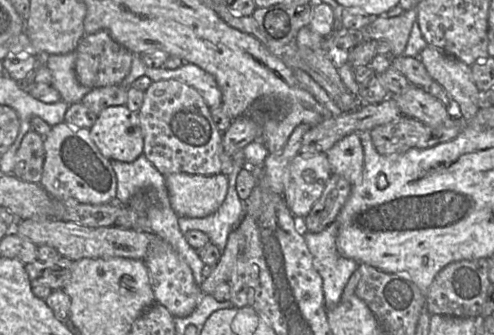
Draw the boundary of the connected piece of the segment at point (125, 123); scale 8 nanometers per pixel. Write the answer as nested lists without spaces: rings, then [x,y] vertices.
[[[126,105],[109,106],[103,109],[89,132],[94,144],[109,160],[133,162],[143,153],[144,136],[138,112],[129,110]]]

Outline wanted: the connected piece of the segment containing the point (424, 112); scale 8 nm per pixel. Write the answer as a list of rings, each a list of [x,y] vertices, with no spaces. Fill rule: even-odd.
[[[410,85],[405,91],[392,96],[404,116],[415,118],[431,127],[441,126],[452,118],[446,106],[424,88]]]

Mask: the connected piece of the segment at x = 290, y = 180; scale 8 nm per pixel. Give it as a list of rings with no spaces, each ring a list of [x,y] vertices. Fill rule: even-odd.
[[[298,153],[287,170],[284,200],[294,217],[306,217],[331,177],[326,153]]]

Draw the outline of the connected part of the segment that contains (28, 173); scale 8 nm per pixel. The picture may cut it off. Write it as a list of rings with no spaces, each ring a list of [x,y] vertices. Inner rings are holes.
[[[29,130],[25,134],[16,153],[12,175],[25,182],[40,182],[45,161],[43,143],[44,137],[36,131]]]

